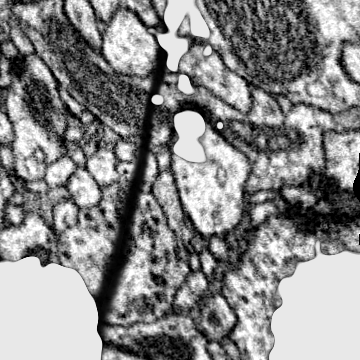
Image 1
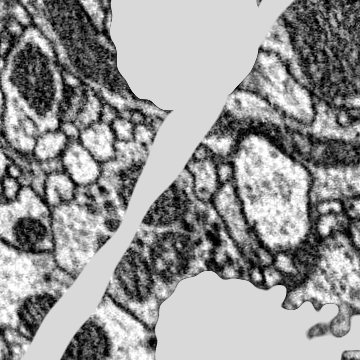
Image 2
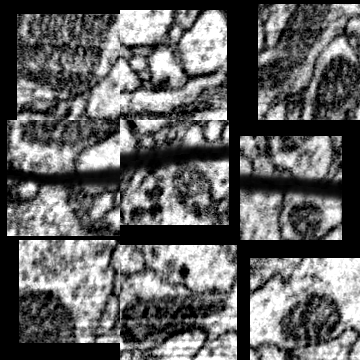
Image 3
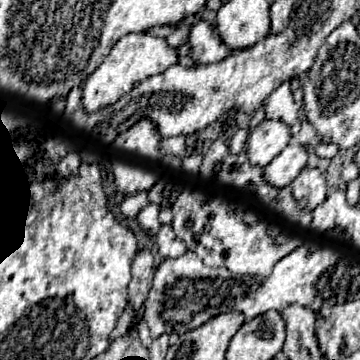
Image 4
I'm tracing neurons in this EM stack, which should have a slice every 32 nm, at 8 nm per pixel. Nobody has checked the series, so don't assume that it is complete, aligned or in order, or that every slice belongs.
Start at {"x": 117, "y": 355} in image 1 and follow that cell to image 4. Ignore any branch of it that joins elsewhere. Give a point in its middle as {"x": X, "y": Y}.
{"x": 197, "y": 354}

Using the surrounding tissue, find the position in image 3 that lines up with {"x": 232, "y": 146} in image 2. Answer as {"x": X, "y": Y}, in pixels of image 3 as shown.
{"x": 139, "y": 123}

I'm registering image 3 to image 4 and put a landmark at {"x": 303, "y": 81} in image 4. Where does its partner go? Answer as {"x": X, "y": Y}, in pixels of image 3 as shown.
{"x": 298, "y": 101}

